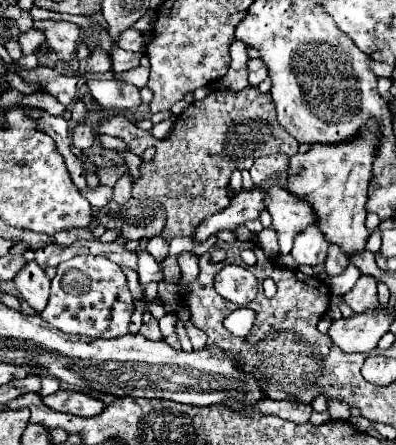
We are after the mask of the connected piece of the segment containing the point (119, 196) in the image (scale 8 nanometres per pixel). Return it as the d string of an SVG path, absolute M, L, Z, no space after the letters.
M129 171L115 183L115 193L113 193L113 201L117 203L125 203L131 199L131 187L133 187L133 179L129 175Z

